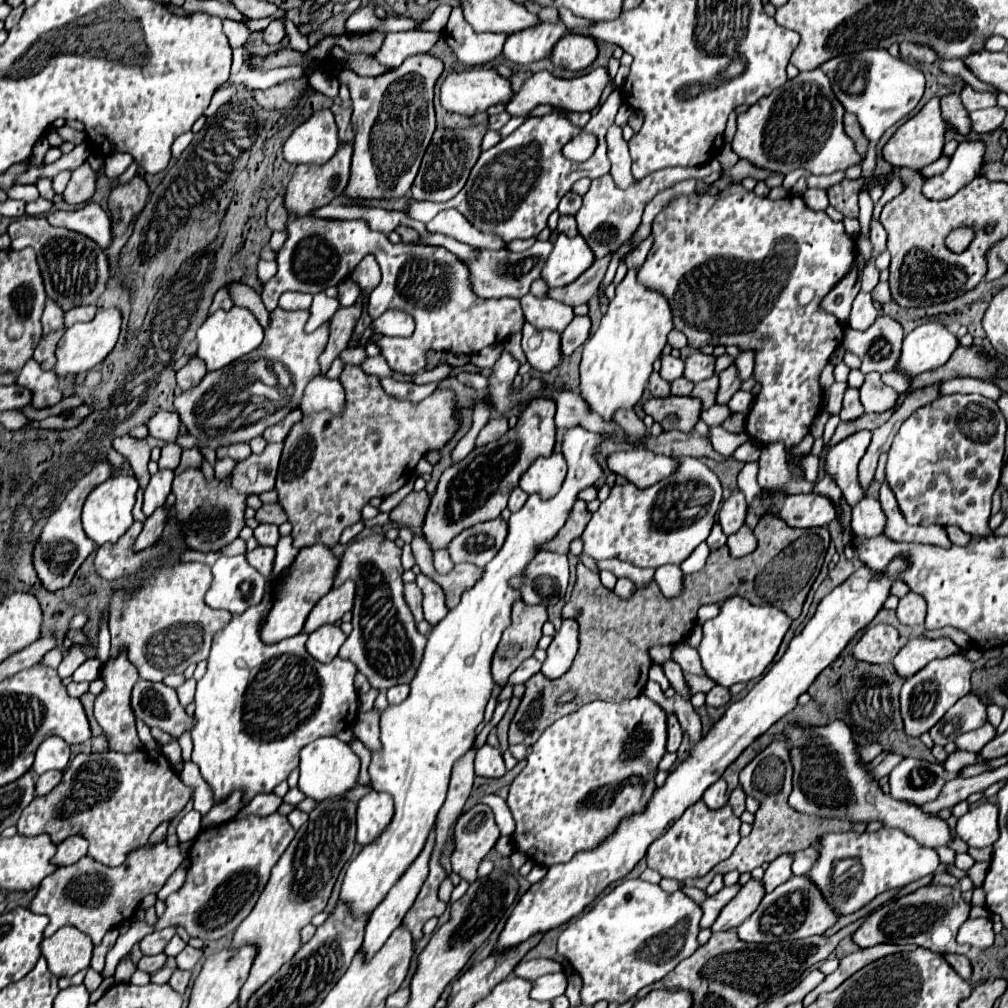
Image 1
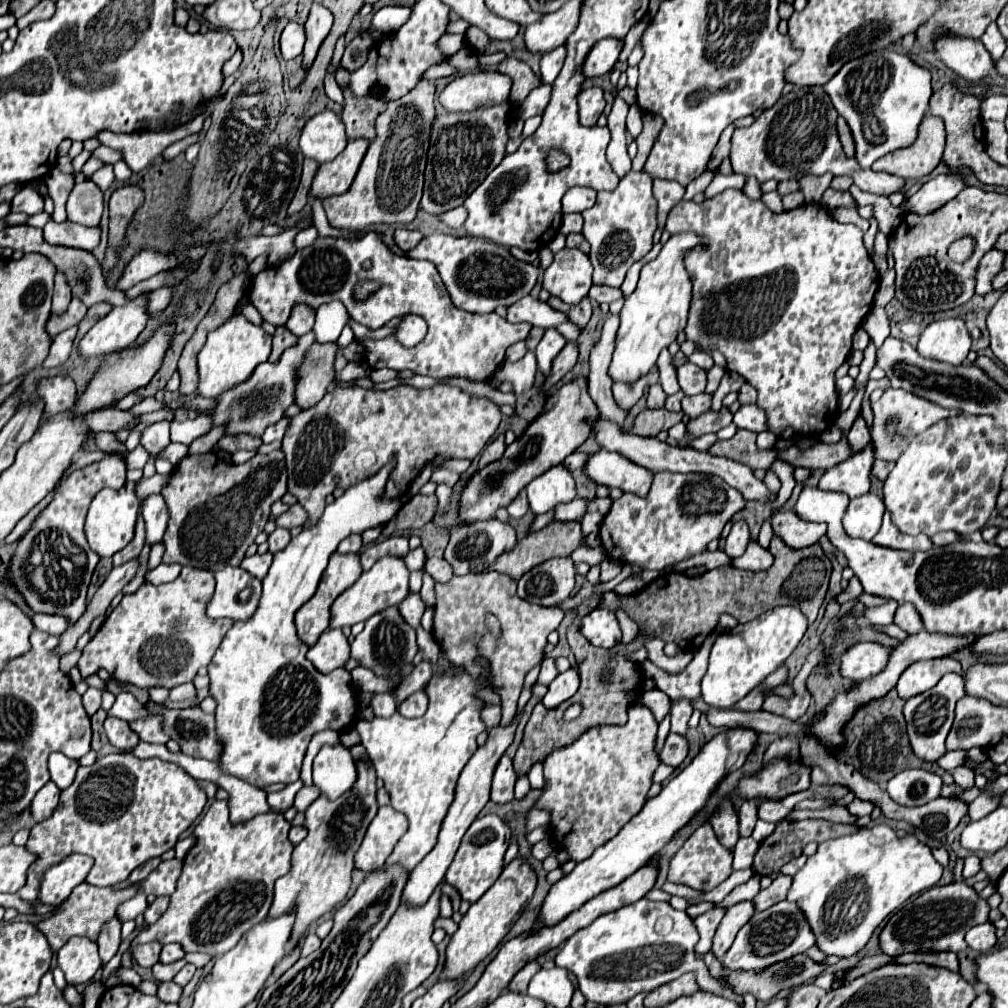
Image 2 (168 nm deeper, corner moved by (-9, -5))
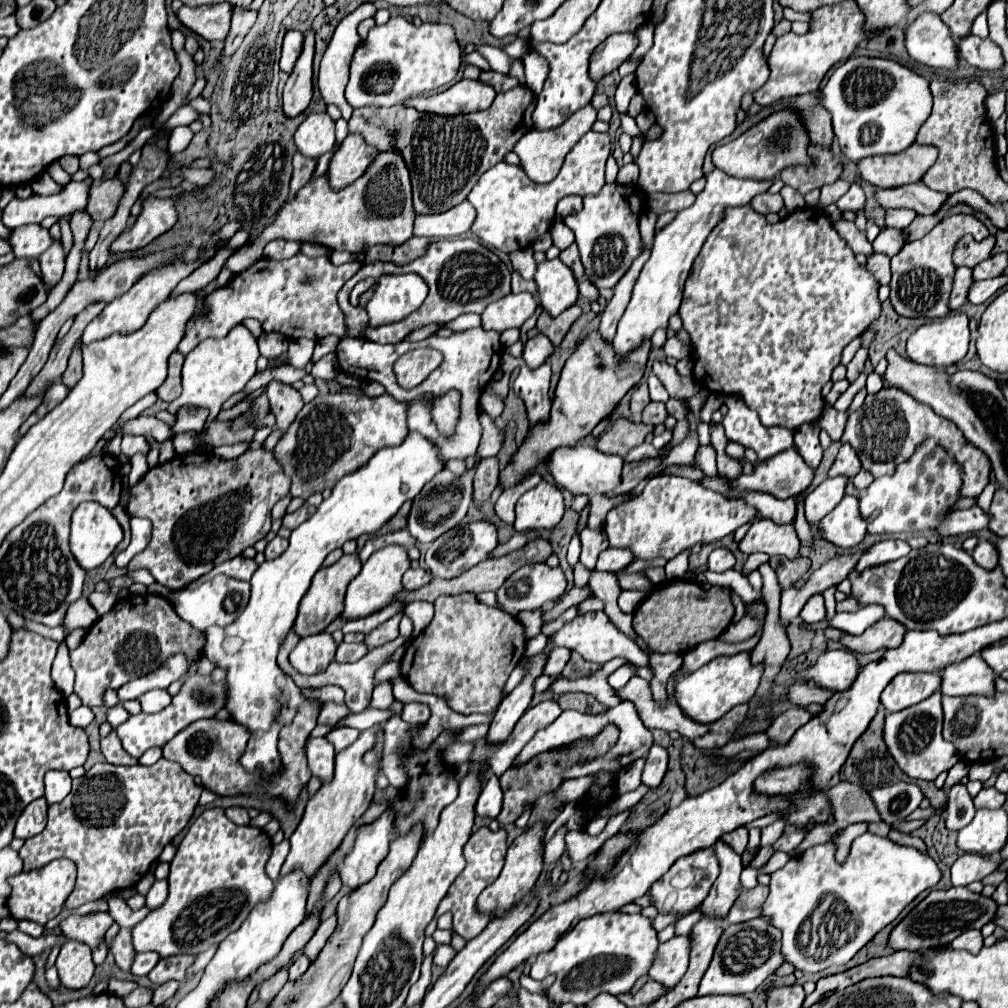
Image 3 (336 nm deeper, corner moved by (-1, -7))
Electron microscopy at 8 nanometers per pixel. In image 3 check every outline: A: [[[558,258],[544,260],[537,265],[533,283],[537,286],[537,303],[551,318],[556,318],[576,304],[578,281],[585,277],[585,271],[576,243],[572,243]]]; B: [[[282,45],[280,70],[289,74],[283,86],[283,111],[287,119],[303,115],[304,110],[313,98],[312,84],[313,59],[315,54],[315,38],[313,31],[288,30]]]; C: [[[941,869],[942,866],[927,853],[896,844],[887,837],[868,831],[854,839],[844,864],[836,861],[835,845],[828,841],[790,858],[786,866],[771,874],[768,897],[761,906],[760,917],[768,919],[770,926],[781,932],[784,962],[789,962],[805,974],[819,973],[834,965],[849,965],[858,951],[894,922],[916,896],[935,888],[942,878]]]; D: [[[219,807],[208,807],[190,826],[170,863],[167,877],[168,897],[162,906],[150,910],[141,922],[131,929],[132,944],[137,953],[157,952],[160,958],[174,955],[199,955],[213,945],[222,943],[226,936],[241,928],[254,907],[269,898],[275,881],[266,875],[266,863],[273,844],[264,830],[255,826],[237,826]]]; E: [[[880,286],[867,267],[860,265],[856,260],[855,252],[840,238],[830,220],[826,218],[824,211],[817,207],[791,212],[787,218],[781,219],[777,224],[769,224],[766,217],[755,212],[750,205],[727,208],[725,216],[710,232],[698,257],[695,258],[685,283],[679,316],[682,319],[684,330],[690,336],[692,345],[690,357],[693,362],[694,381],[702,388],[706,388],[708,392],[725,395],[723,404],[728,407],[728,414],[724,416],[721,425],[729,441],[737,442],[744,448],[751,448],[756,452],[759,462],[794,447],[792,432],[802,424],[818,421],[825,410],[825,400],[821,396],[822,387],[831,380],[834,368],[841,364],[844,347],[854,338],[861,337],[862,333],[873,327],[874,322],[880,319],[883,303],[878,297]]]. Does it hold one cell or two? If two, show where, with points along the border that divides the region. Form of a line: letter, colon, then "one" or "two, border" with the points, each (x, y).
A: two, border (559, 256), (559, 259), (578, 280)
B: two, border (305, 33), (301, 51), (289, 75)
C: one
D: one
E: two, border (725, 395), (738, 395), (757, 413), (764, 425), (783, 426), (791, 432)

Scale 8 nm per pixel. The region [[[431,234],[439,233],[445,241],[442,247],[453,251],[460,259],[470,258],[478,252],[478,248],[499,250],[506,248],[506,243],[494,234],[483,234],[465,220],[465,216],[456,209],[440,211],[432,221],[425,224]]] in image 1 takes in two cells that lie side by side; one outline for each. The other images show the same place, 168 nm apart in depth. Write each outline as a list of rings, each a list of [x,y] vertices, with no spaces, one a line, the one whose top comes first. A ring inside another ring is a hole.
[[[456,209],[440,211],[432,221],[425,224],[425,227],[431,234],[443,234],[473,248],[487,250],[506,248],[506,243],[499,236],[483,234],[482,231],[469,224],[469,221],[465,220],[465,216],[462,216],[462,213],[459,213]]]
[[[441,235],[441,239],[445,241],[442,247],[445,249],[453,251],[456,257],[460,259],[470,258],[474,256],[476,252],[478,252],[478,248],[470,247],[470,245],[466,245],[465,243],[460,243],[457,240],[453,240],[452,237]]]

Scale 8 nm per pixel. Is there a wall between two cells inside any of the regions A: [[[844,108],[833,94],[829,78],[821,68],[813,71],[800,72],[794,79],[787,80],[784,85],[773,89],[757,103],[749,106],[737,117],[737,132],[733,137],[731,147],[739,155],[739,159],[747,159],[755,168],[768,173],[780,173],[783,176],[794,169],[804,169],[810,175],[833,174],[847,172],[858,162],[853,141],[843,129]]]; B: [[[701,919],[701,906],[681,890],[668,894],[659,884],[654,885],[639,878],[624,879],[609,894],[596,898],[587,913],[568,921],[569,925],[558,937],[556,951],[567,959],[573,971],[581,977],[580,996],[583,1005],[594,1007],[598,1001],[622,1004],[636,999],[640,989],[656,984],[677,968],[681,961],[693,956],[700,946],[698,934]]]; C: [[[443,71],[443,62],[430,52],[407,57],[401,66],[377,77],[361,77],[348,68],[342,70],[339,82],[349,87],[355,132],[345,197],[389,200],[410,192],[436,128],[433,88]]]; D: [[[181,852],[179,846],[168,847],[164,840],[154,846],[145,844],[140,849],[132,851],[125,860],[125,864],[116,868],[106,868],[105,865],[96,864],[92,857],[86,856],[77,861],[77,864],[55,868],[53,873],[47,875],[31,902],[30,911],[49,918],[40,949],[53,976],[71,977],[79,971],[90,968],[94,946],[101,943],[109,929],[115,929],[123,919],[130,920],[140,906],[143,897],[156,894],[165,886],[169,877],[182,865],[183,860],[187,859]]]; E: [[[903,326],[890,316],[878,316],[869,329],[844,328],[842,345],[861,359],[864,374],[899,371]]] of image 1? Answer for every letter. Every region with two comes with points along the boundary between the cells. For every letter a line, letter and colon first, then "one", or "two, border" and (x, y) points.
A: one
B: one
C: one
D: two, border (44, 938), (54, 933), (61, 926), (70, 925), (84, 932), (94, 945)
E: one

